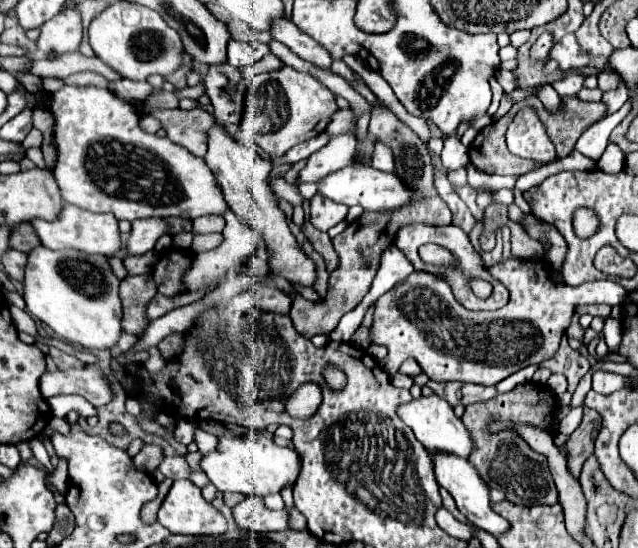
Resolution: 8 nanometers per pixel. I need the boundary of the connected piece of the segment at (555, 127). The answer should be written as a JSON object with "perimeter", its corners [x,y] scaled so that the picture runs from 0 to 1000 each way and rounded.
{"perimeter":[[[904,175],[882,179],[882,201],[876,208],[861,208],[845,179],[832,179],[823,186],[842,186],[839,201],[845,219],[861,241],[861,252],[870,259],[873,285],[886,288],[895,281],[895,270],[901,266],[904,252],[933,223],[939,223],[948,212],[951,193],[945,186],[911,186]]]}

